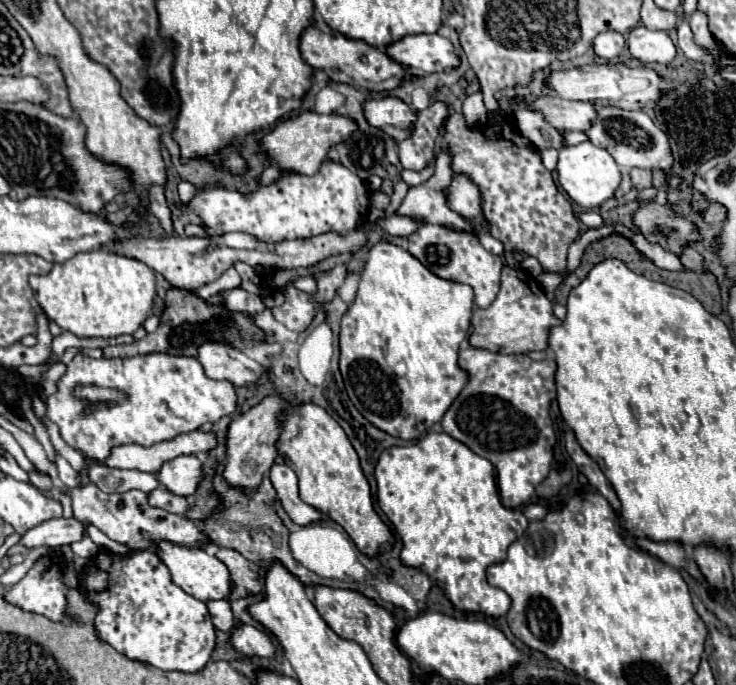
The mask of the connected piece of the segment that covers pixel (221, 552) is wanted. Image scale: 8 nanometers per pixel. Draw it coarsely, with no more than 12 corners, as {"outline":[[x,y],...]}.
{"outline":[[218,548],[216,558],[230,570],[230,598],[262,592],[254,564],[232,548]]}

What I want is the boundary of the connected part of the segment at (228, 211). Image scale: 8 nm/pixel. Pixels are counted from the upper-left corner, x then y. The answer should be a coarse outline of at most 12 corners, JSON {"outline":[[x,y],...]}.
{"outline":[[326,160],[250,196],[196,192],[190,210],[216,234],[264,242],[346,234],[368,186]]}

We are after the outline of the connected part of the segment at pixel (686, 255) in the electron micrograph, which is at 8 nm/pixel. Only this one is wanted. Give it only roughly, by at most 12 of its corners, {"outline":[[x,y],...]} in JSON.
{"outline":[[692,246],[680,254],[680,262],[686,268],[704,272],[702,258]]}

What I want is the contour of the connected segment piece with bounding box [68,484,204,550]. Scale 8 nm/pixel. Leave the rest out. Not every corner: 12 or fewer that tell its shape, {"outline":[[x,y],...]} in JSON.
{"outline":[[68,490],[74,518],[132,550],[200,546],[202,528],[148,494]]}

